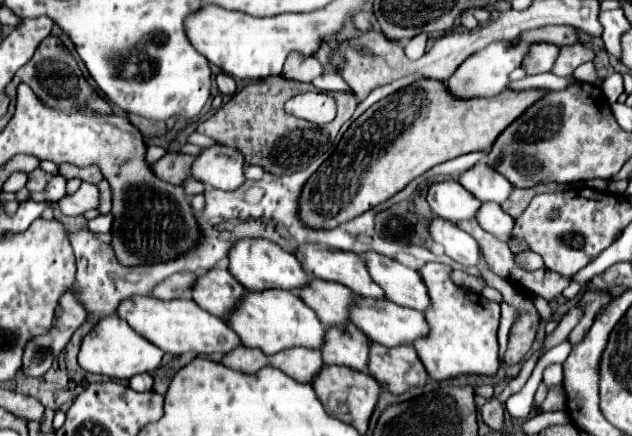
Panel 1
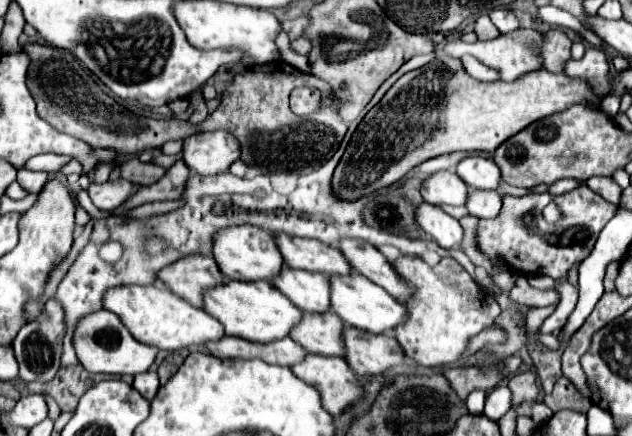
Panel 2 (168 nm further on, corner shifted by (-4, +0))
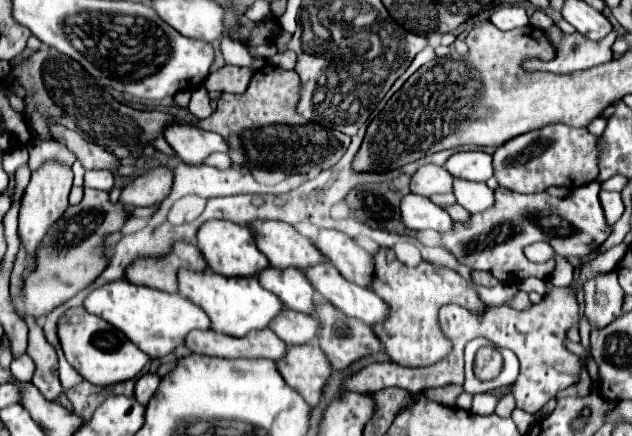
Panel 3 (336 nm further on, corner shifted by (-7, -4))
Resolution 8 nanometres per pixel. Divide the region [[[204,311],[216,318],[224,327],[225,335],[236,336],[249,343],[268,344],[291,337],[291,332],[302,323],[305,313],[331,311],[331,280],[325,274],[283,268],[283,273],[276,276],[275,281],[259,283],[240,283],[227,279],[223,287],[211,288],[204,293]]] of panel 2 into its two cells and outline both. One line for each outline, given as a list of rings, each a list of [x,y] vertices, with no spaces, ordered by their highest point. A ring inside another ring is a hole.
[[[284,267],[283,273],[276,276],[272,284],[305,313],[323,315],[324,312],[331,311],[331,280],[325,274]]]
[[[227,279],[223,287],[204,293],[204,311],[224,327],[225,335],[236,336],[249,343],[268,344],[291,337],[291,332],[302,323],[305,312],[284,296],[272,281],[240,283]]]

